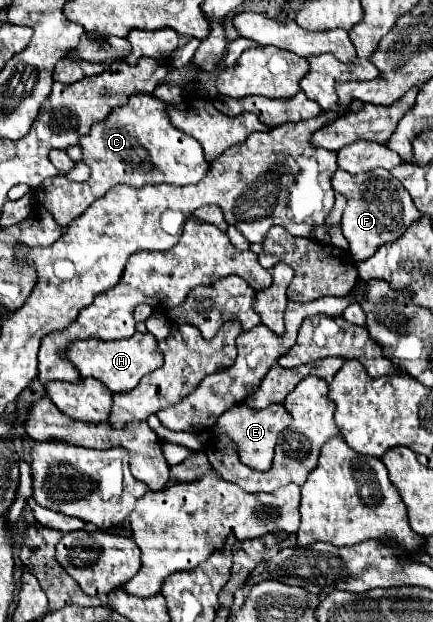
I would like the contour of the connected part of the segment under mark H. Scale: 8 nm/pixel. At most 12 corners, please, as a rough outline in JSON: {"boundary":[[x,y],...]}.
{"boundary":[[150,333],[74,341],[66,355],[82,377],[112,393],[134,389],[164,357]]}

